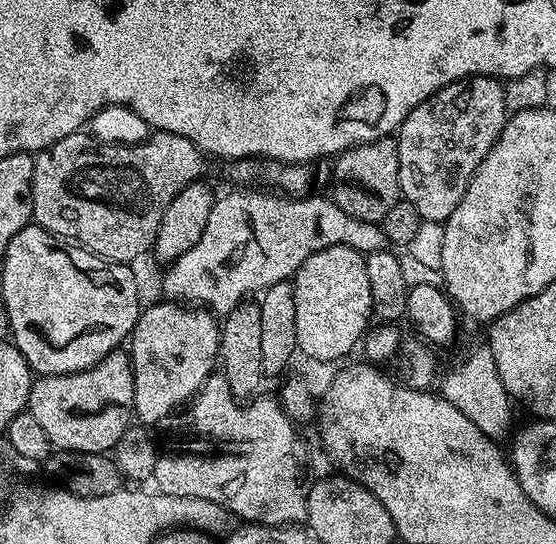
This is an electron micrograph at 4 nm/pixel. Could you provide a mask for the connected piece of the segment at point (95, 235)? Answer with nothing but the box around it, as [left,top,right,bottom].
[31,130,206,264]

